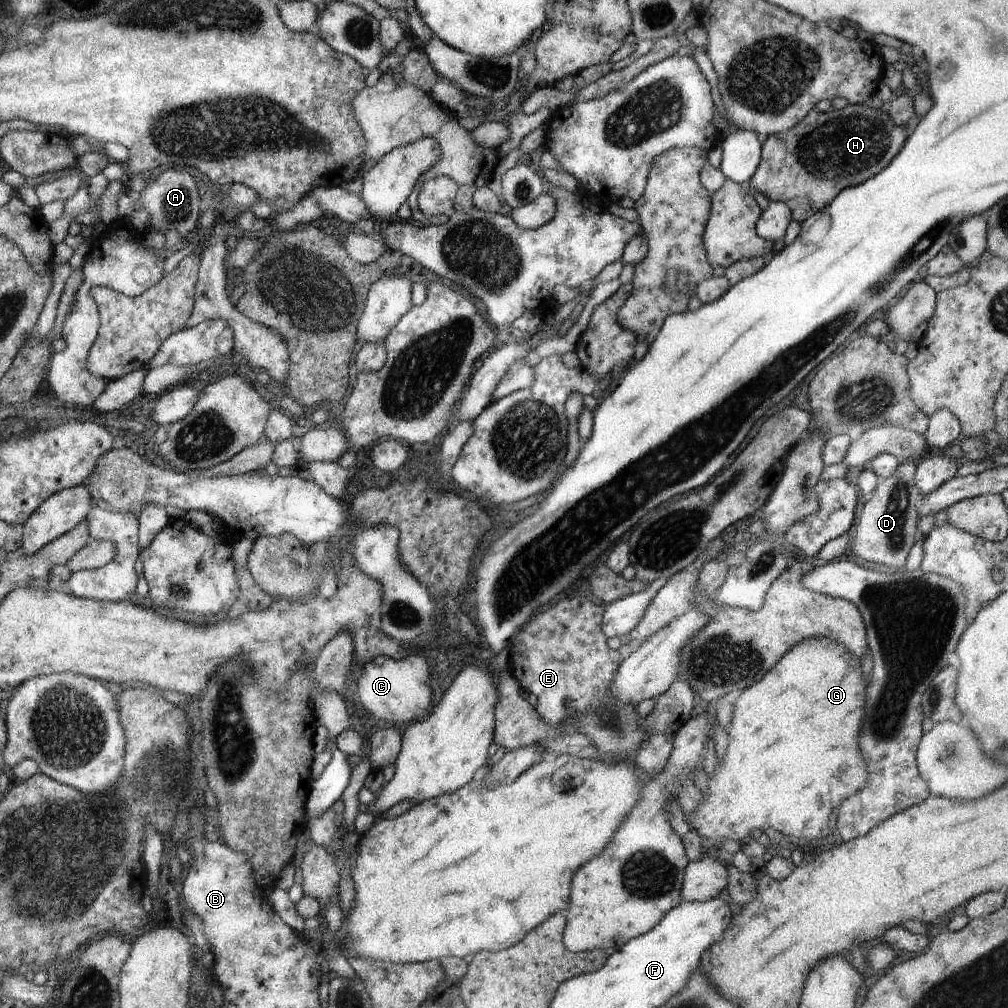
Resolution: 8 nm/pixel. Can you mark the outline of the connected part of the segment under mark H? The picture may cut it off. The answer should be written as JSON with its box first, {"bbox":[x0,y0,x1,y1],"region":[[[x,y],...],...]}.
{"bbox":[747,104,906,224],"region":[[[850,104],[827,113],[812,109],[792,130],[767,136],[764,144],[761,144],[760,164],[747,188],[750,193],[753,190],[762,193],[770,201],[784,202],[793,220],[801,224],[811,213],[824,210],[845,188],[858,186],[884,170],[898,156],[906,138],[906,126],[896,126],[885,108]]]}

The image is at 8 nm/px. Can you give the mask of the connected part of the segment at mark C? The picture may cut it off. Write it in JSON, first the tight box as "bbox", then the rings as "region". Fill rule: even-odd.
{"bbox":[357,654,433,726],"region":[[[416,654],[404,658],[376,657],[357,674],[358,696],[364,708],[387,724],[399,726],[426,720],[433,710],[430,671],[423,657]]]}

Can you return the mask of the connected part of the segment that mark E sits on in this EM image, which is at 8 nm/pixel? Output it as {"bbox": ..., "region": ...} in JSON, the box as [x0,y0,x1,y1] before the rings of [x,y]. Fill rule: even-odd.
{"bbox":[508,597,651,761],"region":[[[576,597],[570,602],[560,600],[554,606],[540,610],[538,614],[533,614],[509,640],[514,643],[514,646],[510,650],[513,659],[508,669],[519,684],[521,693],[536,696],[535,710],[544,722],[554,726],[572,727],[579,733],[589,736],[599,754],[612,754],[612,756],[626,754],[625,758],[617,760],[630,759],[633,761],[637,748],[651,733],[641,728],[645,717],[639,718],[635,714],[634,711],[638,705],[623,703],[609,692],[612,679],[624,659],[618,652],[608,649],[607,638],[604,636],[603,630],[600,630],[602,615],[602,606],[594,606],[592,602]],[[629,752],[633,752],[634,756],[628,757]]]}

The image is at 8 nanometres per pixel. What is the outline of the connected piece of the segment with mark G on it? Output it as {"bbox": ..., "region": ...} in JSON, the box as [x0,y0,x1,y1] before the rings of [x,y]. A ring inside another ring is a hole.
{"bbox":[687,637,868,847],"region":[[[808,637],[797,642],[788,649],[786,654],[780,657],[773,666],[758,682],[752,683],[745,688],[736,700],[733,707],[732,724],[727,731],[729,742],[724,762],[714,770],[714,775],[709,778],[708,795],[703,796],[697,812],[687,821],[690,826],[702,837],[706,845],[721,847],[724,840],[742,840],[751,838],[754,835],[762,835],[763,830],[774,828],[783,835],[789,835],[795,840],[806,838],[806,840],[820,840],[831,834],[828,822],[832,810],[839,808],[842,802],[849,797],[854,797],[861,791],[868,781],[867,766],[858,750],[858,738],[860,738],[860,728],[862,728],[862,716],[864,716],[864,704],[866,704],[866,680],[860,672],[860,662],[858,658],[852,658],[853,654],[848,649],[834,639],[826,637]]]}

